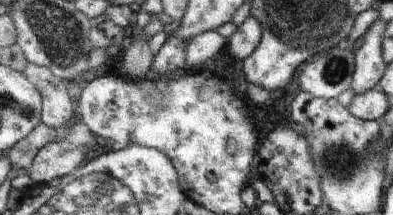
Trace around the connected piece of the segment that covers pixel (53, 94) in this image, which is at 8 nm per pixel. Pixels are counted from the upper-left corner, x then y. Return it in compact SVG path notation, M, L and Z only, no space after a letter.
M28 62L23 73L43 96L41 122L56 128L71 125L77 118L66 90L66 82L58 78L49 68Z

